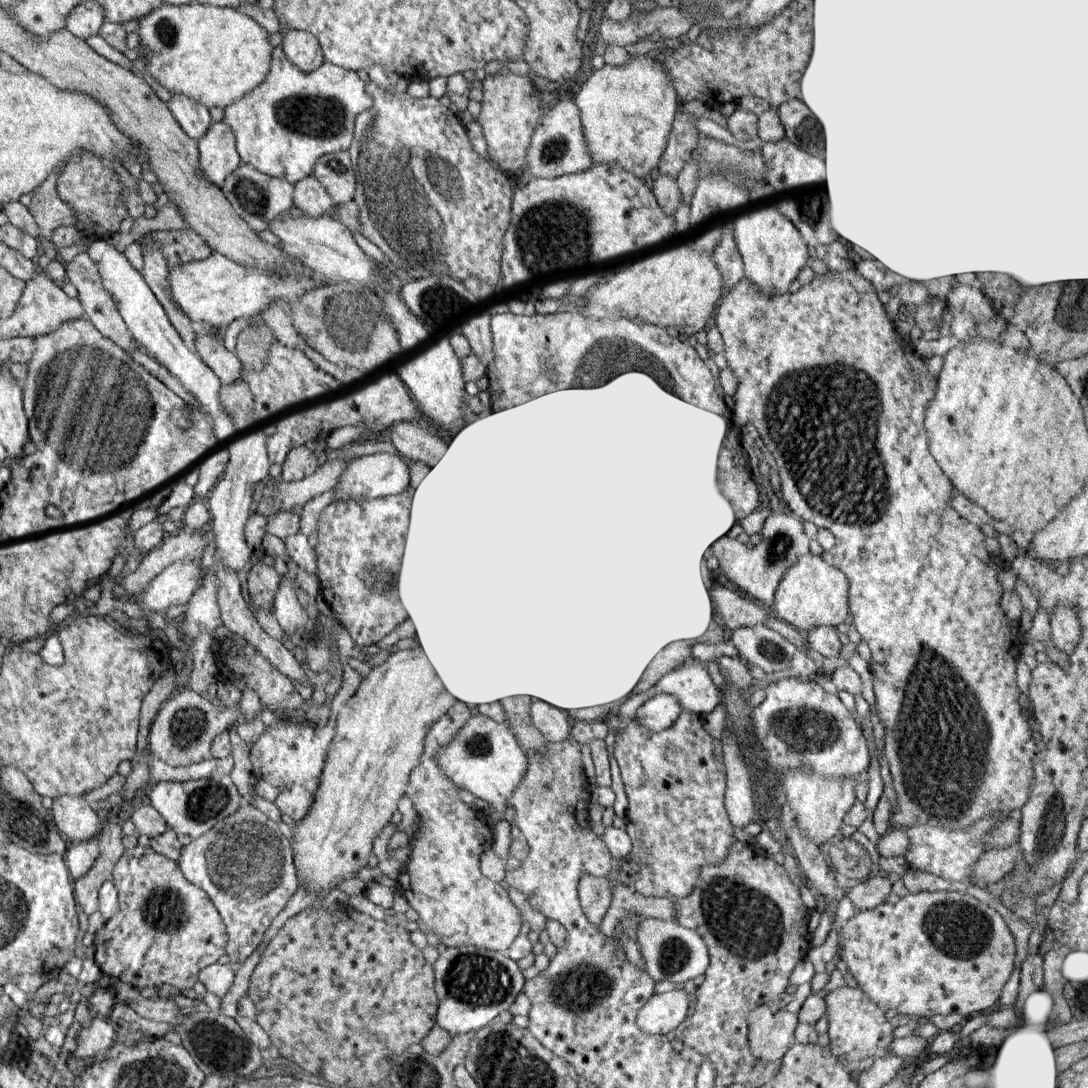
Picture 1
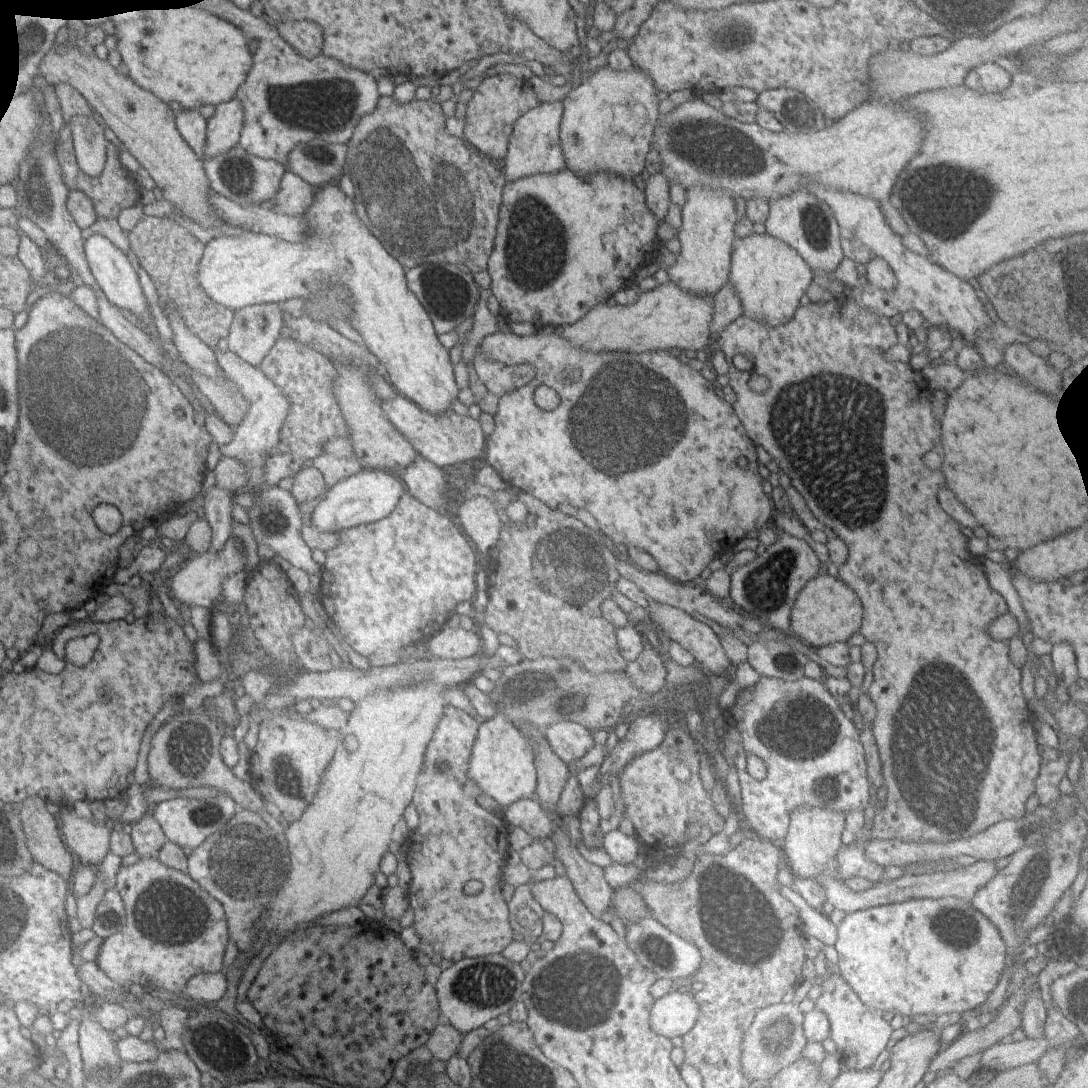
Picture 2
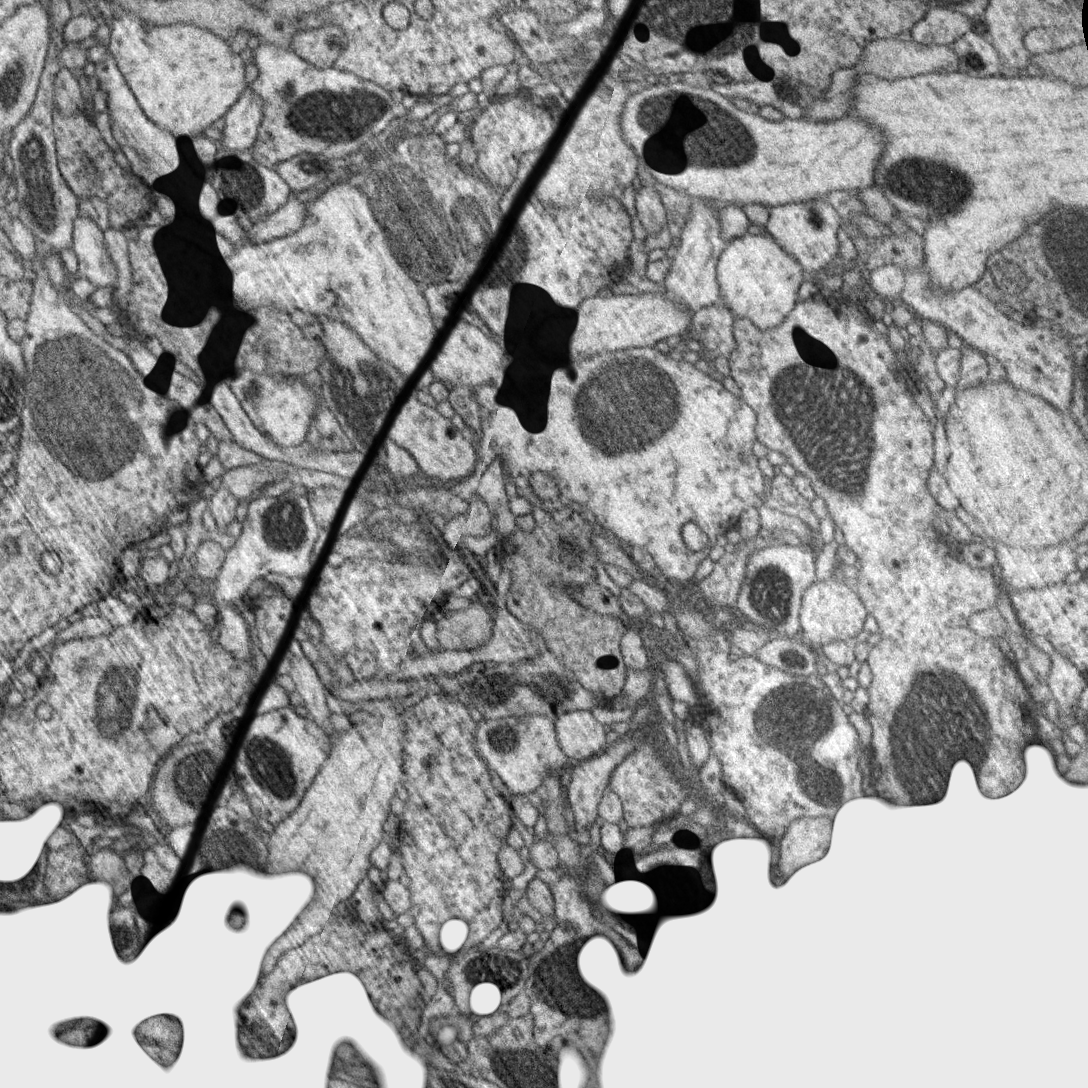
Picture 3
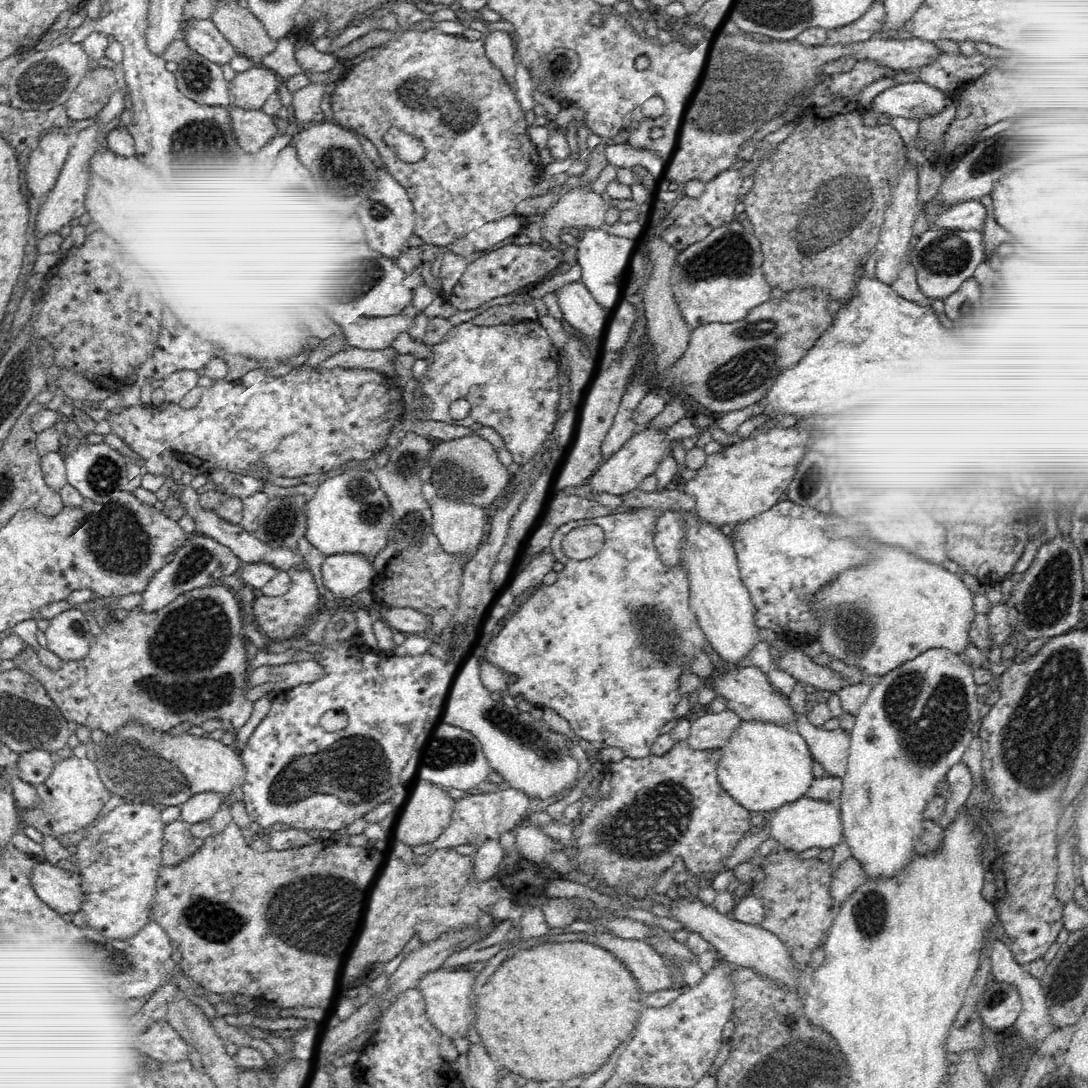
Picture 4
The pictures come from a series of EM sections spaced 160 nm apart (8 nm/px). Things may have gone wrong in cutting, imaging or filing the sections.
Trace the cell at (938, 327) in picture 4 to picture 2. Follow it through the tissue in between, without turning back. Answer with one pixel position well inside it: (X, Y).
(250, 269)

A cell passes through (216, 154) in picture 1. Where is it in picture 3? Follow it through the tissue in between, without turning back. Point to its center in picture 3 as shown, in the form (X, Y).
(241, 127)

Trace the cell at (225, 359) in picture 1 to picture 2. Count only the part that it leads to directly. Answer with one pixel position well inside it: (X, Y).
(268, 407)

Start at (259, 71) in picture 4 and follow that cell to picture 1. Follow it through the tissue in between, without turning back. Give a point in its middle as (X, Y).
(79, 822)

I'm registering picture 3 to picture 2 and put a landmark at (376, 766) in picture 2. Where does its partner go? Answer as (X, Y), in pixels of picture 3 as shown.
(362, 770)

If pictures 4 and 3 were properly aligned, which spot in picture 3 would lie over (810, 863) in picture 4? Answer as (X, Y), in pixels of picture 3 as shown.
(844, 243)

